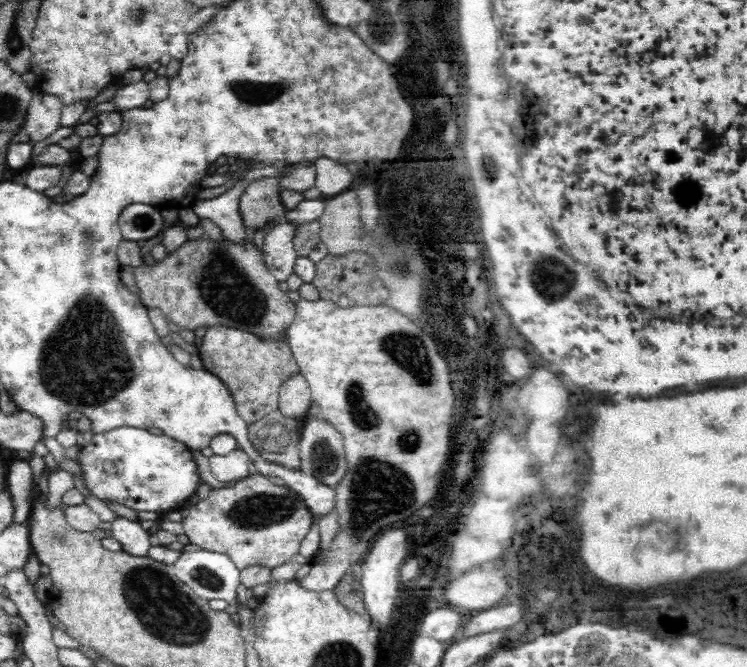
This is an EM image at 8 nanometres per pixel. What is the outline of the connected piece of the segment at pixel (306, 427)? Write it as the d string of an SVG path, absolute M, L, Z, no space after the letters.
M320 416L300 425L301 470L334 489L346 474L342 435Z

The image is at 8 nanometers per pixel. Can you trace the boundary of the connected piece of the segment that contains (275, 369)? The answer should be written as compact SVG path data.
M221 325L207 328L198 347L198 355L203 361L204 368L219 375L231 389L232 397L235 398L236 411L248 426L278 409L280 385L292 373L300 371L285 338L280 338L278 341L265 341L252 333Z

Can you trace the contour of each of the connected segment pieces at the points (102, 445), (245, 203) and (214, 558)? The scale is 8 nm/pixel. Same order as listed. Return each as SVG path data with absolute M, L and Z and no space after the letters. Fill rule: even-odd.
M131 426L95 434L81 447L77 462L86 488L96 498L118 502L135 511L159 513L161 517L179 510L180 504L191 500L202 483L191 450L183 442Z
M258 177L248 183L240 196L239 213L251 234L285 220L287 211L280 199L278 178Z
M198 550L183 552L173 565L178 579L206 601L224 600L236 604L240 570L226 554Z

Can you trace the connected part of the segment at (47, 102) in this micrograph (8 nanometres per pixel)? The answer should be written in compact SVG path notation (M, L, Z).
M37 87L32 89L32 95L23 128L30 135L30 143L35 144L61 128L60 119L63 105L57 97L43 94Z

